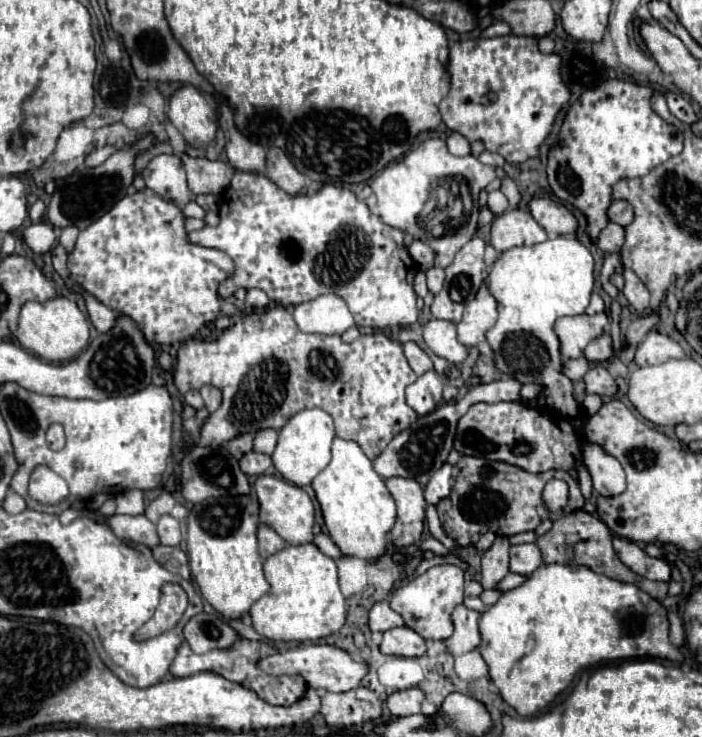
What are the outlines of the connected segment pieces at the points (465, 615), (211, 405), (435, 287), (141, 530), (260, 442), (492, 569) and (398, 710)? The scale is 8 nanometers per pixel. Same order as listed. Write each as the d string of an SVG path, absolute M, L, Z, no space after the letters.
M459 604L453 614L453 634L449 638L443 640L443 644L447 646L451 656L461 656L465 652L471 652L473 648L479 646L481 638L479 638L479 628L477 628L477 620L479 620L479 612L465 608L463 604Z
M203 386L201 388L201 396L205 400L205 408L209 412L215 412L221 406L221 390L215 386Z
M431 268L431 270L427 272L427 286L429 286L429 290L431 290L433 294L441 292L443 282L445 282L445 272L443 272L441 268Z
M113 514L113 516L107 518L107 526L121 540L131 540L135 544L145 544L149 548L159 544L159 536L157 536L155 524L149 522L145 516Z
M259 430L255 434L255 444L253 444L253 450L255 452L263 452L263 454L273 454L273 448L277 444L277 430Z
M497 536L489 550L481 556L481 584L485 590L493 590L495 584L509 572L509 538Z
M407 688L393 692L387 698L387 708L391 710L393 716L411 716L411 714L419 714L423 700L425 700L425 692L421 688Z

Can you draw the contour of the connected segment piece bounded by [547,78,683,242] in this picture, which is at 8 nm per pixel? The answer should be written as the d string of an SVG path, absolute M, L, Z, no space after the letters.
M605 80L599 86L583 92L565 114L565 120L559 130L559 142L549 150L547 158L547 176L549 184L557 198L573 204L587 216L587 234L597 242L599 232L607 226L607 208L611 204L611 188L621 178L637 178L649 174L659 164L667 162L671 156L677 156L683 150L683 132L667 124L651 108L653 88L627 82L627 80Z

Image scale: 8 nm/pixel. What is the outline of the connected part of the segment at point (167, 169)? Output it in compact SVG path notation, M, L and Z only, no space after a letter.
M175 154L155 156L143 170L143 180L149 190L153 190L165 200L175 200L179 206L195 200L193 192L189 192L187 188L183 162Z

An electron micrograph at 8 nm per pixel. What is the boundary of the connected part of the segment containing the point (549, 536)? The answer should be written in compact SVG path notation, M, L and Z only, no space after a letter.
M577 510L577 512L571 512L567 516L561 516L559 520L555 520L553 528L547 534L537 538L537 546L541 550L543 562L547 562L547 564L551 564L551 562L557 562L557 564L581 564L581 566L587 566L593 572L605 574L609 578L643 586L643 590L647 594L651 594L657 600L663 600L667 596L667 582L651 582L651 580L645 580L645 578L637 576L633 570L629 570L617 558L617 554L615 554L615 550L611 546L611 540L613 540L611 530L597 516L587 514L583 510Z

